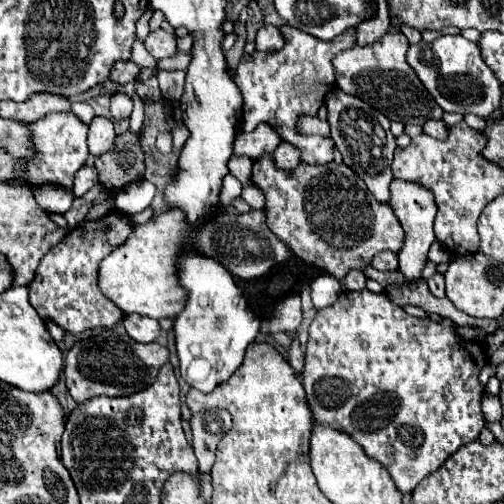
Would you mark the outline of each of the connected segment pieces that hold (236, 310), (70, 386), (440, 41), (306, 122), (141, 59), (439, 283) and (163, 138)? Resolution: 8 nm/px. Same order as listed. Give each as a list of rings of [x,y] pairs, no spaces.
[[[189,250],[179,260],[179,276],[181,284],[185,284],[185,290],[189,292],[189,300],[173,326],[181,360],[181,376],[189,386],[209,394],[219,384],[227,382],[241,366],[245,348],[259,334],[259,320],[251,310],[247,310],[247,302],[235,286],[233,276],[229,276],[217,260],[209,260],[199,252]]]
[[[117,326],[77,342],[65,358],[65,384],[71,398],[81,404],[95,396],[129,396],[155,382],[159,368],[169,362],[169,350],[157,342],[139,344]]]
[[[439,36],[433,42],[417,42],[407,50],[407,64],[417,72],[423,86],[431,92],[435,102],[445,112],[461,112],[461,114],[477,114],[491,116],[499,108],[501,100],[501,84],[489,70],[489,66],[481,60],[479,46],[465,40],[463,36]]]
[[[303,116],[303,118],[299,118],[299,124],[295,128],[297,128],[299,134],[309,135],[317,133],[325,137],[331,137],[329,124],[321,122],[317,116]]]
[[[135,38],[133,42],[133,62],[137,62],[141,68],[151,68],[151,70],[157,70],[157,60],[143,48],[143,42]]]
[[[433,274],[429,280],[427,280],[427,286],[431,290],[431,294],[435,298],[443,298],[445,296],[445,284],[443,284],[443,274]]]
[[[161,132],[161,134],[157,136],[157,142],[155,142],[155,146],[157,146],[157,150],[159,150],[161,154],[169,154],[169,152],[173,150],[171,134],[169,134],[169,132]]]

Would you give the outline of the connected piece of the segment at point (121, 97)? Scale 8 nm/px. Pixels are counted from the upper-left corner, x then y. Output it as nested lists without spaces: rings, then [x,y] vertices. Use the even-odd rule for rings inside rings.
[[[117,92],[111,96],[111,118],[119,120],[119,118],[129,118],[133,110],[133,100],[131,96]]]

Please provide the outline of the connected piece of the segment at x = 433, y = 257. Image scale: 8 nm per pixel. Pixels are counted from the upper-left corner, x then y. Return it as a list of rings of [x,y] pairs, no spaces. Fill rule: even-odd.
[[[439,240],[433,242],[433,246],[429,248],[429,260],[435,262],[435,264],[441,264],[441,262],[449,262],[449,252],[445,250],[443,244],[439,244]]]

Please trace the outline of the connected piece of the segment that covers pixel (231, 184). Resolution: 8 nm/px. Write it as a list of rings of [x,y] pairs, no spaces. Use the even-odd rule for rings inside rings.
[[[230,173],[223,179],[223,188],[220,192],[219,199],[222,207],[227,207],[231,202],[240,196],[242,184]]]

